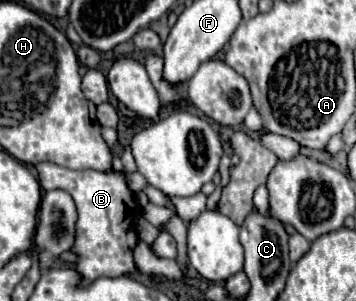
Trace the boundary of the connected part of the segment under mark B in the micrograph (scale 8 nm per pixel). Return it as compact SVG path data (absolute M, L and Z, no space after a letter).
M40 162L36 166L38 172L38 180L40 186L46 190L66 190L70 192L70 196L76 202L78 208L78 224L76 224L76 244L74 244L74 252L78 254L78 262L76 262L76 270L84 276L84 282L92 282L100 276L120 276L120 274L128 274L128 272L136 272L134 266L134 258L132 258L132 250L138 242L138 234L134 230L134 224L122 224L126 218L130 222L130 218L140 214L140 208L134 200L134 192L128 188L124 174L120 172L98 172L98 170L70 170L52 162Z

